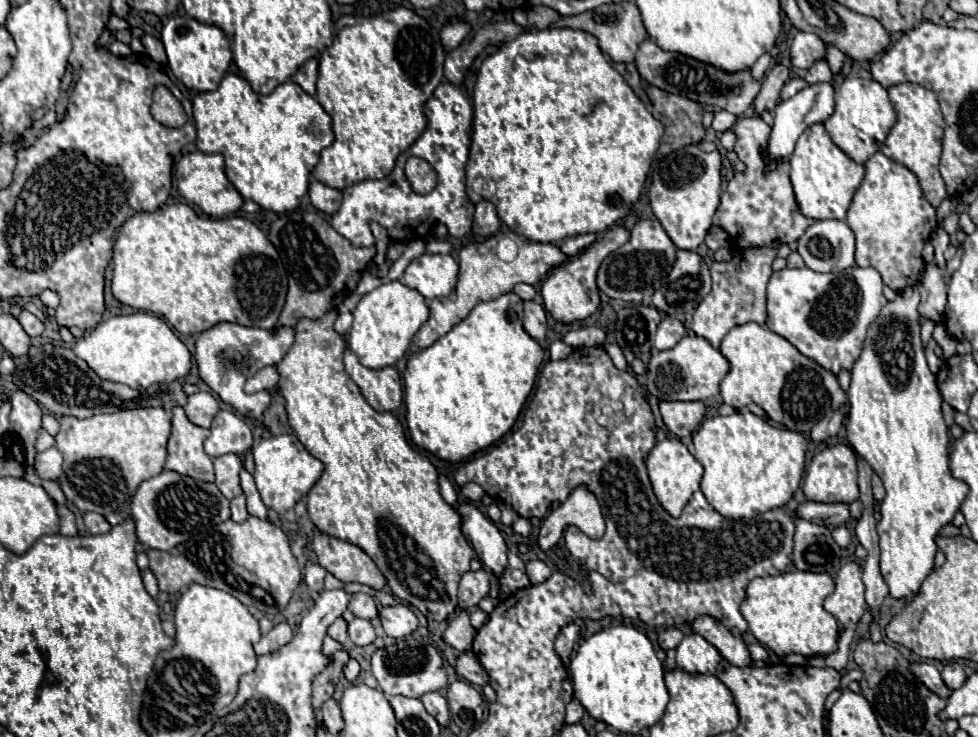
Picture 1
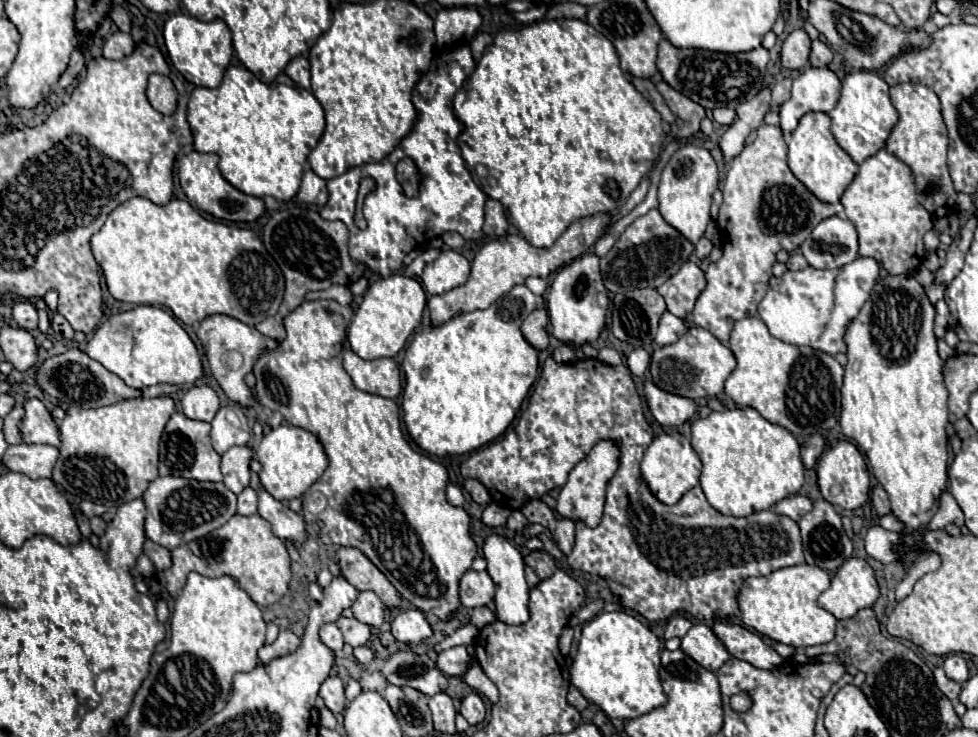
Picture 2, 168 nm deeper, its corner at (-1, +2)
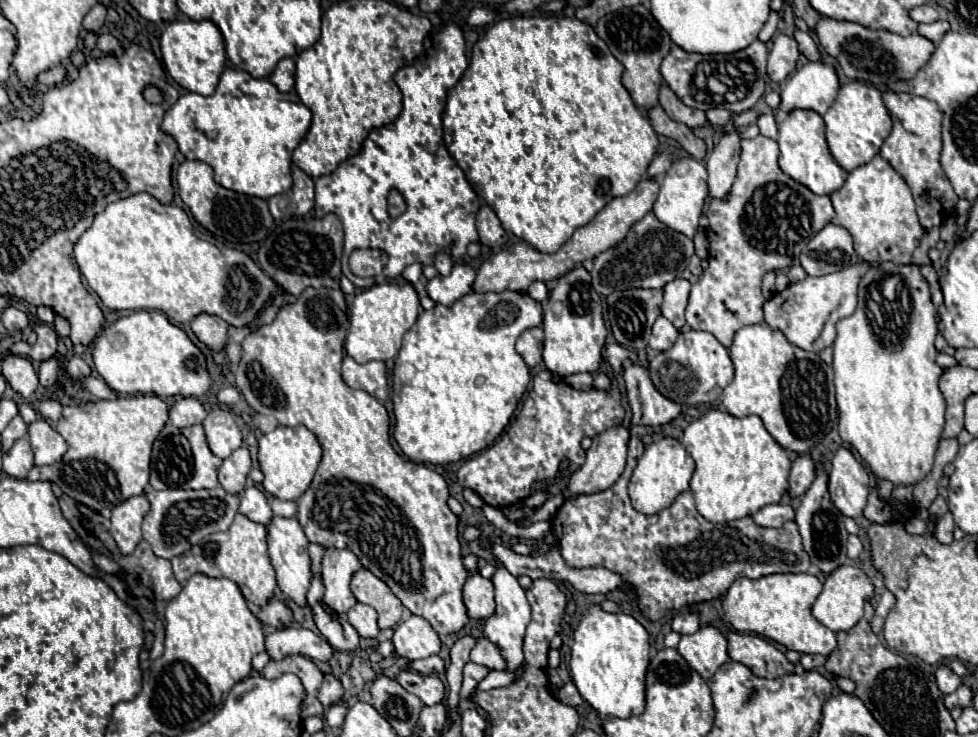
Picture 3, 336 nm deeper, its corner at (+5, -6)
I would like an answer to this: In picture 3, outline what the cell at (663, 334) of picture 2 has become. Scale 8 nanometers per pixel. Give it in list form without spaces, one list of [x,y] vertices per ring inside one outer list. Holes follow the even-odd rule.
[[[659,316],[657,322],[653,324],[653,334],[651,334],[649,346],[653,350],[669,350],[673,346],[675,338],[677,338],[677,328],[665,316]]]

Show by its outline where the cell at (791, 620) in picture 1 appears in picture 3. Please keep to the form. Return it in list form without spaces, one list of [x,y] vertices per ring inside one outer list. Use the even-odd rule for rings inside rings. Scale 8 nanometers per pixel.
[[[769,574],[757,580],[737,578],[723,596],[723,610],[737,632],[757,632],[783,644],[787,650],[829,656],[837,648],[835,632],[811,614],[811,606],[821,590],[823,584],[811,574]]]

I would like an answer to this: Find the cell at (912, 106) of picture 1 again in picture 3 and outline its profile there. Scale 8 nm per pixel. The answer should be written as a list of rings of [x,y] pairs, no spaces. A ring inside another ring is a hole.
[[[887,90],[883,93],[883,102],[889,110],[889,116],[893,118],[893,130],[885,138],[881,146],[881,156],[903,176],[903,180],[909,184],[915,204],[919,222],[925,230],[931,230],[933,226],[941,226],[955,210],[957,194],[949,182],[949,178],[943,174],[939,164],[941,154],[941,112],[935,102],[915,96],[915,94],[893,92]]]

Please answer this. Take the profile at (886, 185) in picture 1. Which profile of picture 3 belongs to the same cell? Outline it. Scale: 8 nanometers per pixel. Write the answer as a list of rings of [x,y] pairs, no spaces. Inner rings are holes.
[[[875,156],[871,162],[851,170],[845,184],[831,194],[831,202],[835,208],[835,224],[849,230],[857,254],[865,262],[911,262],[911,254],[921,244],[925,232],[917,220],[915,202],[907,182],[887,160]]]

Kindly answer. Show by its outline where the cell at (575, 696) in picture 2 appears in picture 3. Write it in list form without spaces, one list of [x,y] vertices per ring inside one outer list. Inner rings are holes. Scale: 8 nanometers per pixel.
[[[567,682],[567,684],[559,690],[557,698],[559,698],[563,704],[567,704],[567,706],[579,706],[579,704],[583,704],[583,698],[579,696],[579,692],[577,692],[577,688],[575,688],[573,682]]]

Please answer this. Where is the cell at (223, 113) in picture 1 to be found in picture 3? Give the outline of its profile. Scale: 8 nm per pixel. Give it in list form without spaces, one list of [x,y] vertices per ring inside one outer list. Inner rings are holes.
[[[227,68],[213,96],[187,92],[165,112],[161,130],[175,138],[187,160],[207,162],[223,188],[271,198],[291,188],[291,154],[311,126],[311,112],[295,92],[279,92],[269,80]]]

